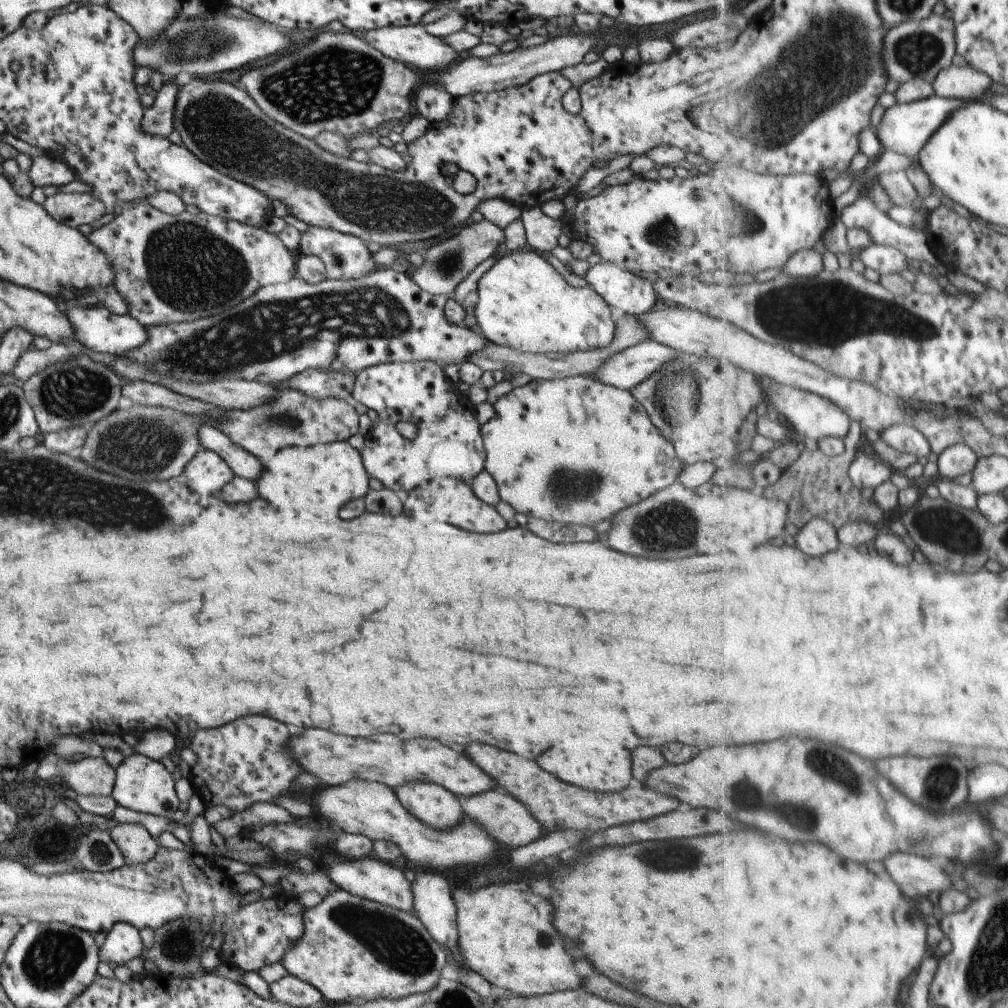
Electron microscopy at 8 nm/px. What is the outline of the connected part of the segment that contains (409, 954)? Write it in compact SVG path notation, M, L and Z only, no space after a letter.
M333 890L315 906L303 908L300 914L302 933L284 950L278 963L289 975L316 988L327 1003L400 999L405 995L427 992L438 981L445 958L438 942L429 936L419 919L411 913L385 906L344 891Z

